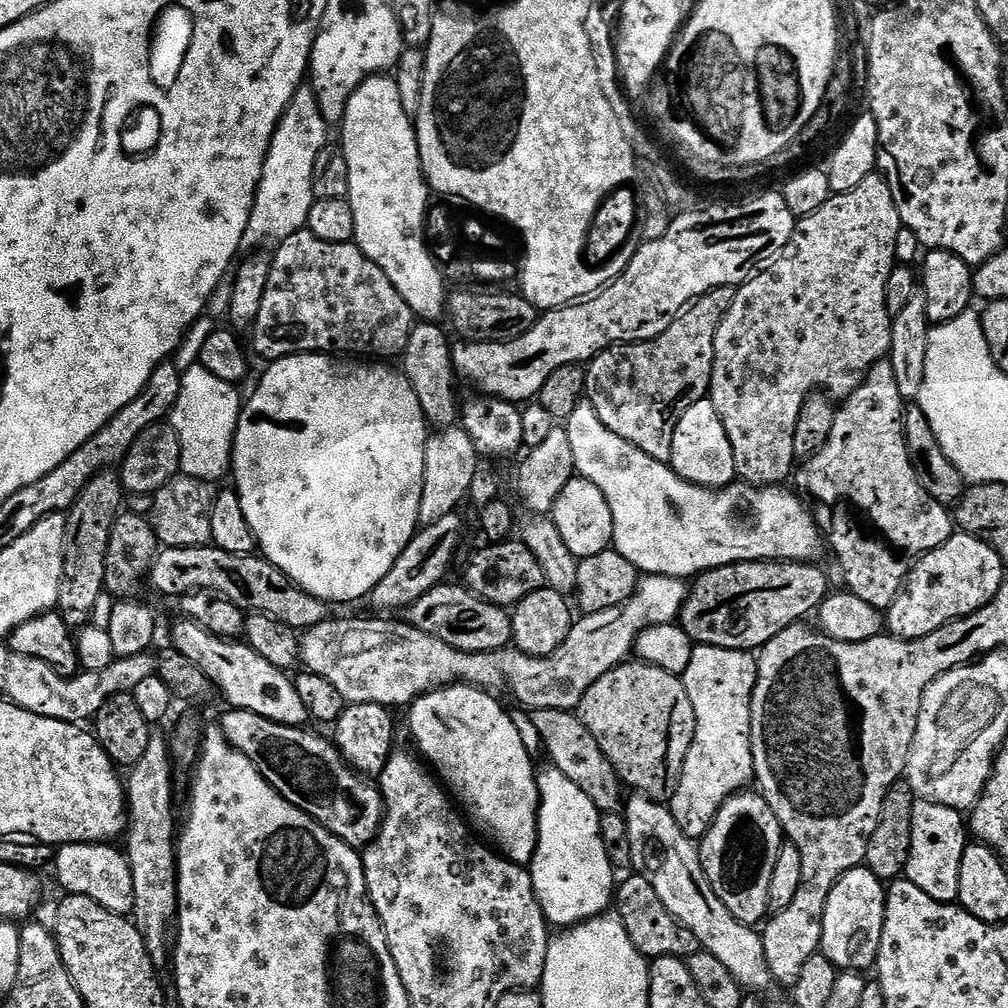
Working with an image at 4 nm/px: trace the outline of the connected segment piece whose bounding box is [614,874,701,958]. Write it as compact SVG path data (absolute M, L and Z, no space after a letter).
M635 874L619 881L614 892L614 912L619 916L622 926L626 926L626 934L630 934L630 942L645 958L655 958L657 956L679 956L687 958L701 951L698 938L662 906L662 898L658 898L658 893L654 891L654 886L646 882L646 878Z

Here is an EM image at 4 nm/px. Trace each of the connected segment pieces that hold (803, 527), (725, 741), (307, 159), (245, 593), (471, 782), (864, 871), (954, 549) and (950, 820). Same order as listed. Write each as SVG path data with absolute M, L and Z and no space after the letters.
M587 398L574 406L574 414L570 414L566 427L579 479L594 482L610 506L614 518L612 548L640 574L696 578L712 568L747 560L794 560L798 564L811 564L821 559L824 548L826 552L821 529L820 532L816 529L807 506L795 496L797 493L787 492L787 487L733 482L724 488L703 488L686 482L668 464L650 458L650 454L642 454L642 450L618 438L618 434L606 430Z
M697 644L690 654L690 666L684 671L682 679L686 694L690 694L690 706L694 706L696 729L670 807L674 822L693 842L703 840L718 810L730 797L753 783L756 771L752 753L752 695L756 661L752 652Z
M302 86L292 95L288 109L282 114L274 130L270 150L262 166L262 178L258 182L250 222L246 226L243 242L245 249L260 250L268 246L264 244L276 246L281 240L290 238L290 234L305 231L310 210L317 201L312 185L314 161L330 143L328 131L330 125L322 118L322 110L318 110L318 102L311 87Z
M215 546L207 548L161 547L152 563L150 584L164 596L179 598L187 592L217 592L246 614L269 616L286 626L307 630L329 619L330 608L325 601L306 594L278 566L265 560L263 555L230 554Z
M463 682L436 688L407 709L408 728L420 747L419 755L446 785L467 819L489 828L487 839L504 857L528 866L536 853L540 825L538 768L522 746L509 709L496 700L493 693Z
M851 868L838 878L830 898L826 902L826 914L822 914L822 942L820 952L834 962L838 970L867 973L878 958L878 946L882 942L882 926L886 918L888 893L885 881L879 880L867 868Z
M957 531L942 546L930 550L912 565L912 571L908 573L904 587L900 589L900 593L886 610L887 631L899 640L917 640L926 638L926 634L934 634L934 630L950 622L961 620L982 610L982 606L989 604L994 594L998 594L998 590L1006 583L1004 572L1006 572L1006 566L1002 558L985 540L971 536L968 532Z
M917 800L910 838L910 858L904 868L904 876L914 882L922 894L930 894L930 898L943 904L956 904L960 898L958 874L962 874L962 854L969 842L970 832L965 817L958 809L929 800Z

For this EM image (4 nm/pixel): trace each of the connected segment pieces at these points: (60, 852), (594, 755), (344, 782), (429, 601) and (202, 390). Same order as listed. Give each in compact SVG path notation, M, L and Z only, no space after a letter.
M111 843L103 844L61 844L54 852L56 880L65 889L65 893L85 896L98 906L116 912L124 908L131 913L134 907L134 878L130 874L128 857Z
M535 710L531 715L543 740L543 751L547 759L552 759L549 761L554 767L562 770L562 774L566 774L574 786L581 788L600 813L620 812L626 800L625 785L614 770L610 758L602 754L602 746L598 746L594 734L582 726L579 715L566 710Z
M234 708L225 713L224 721L219 721L218 724L224 731L224 737L238 751L246 754L246 758L250 758L254 766L258 766L262 778L266 778L266 782L270 782L270 786L274 786L274 790L278 790L278 794L286 798L286 802L298 806L298 810L317 820L322 827L330 830L351 848L363 850L376 839L377 834L380 833L380 824L384 820L384 796L369 777L361 776L345 762L343 754L329 737L327 740L316 732L308 732L307 727L295 728L270 722L270 718L250 714L250 710Z
M445 582L430 590L430 594L422 594L422 598L418 598L418 602L407 609L407 623L422 630L422 634L434 634L434 638L442 638L442 642L446 642L446 646L454 646L454 650L493 652L509 647L512 644L512 617L509 609L486 602L459 583L452 583Z
M192 362L180 374L178 402L172 407L170 423L182 446L180 472L190 478L220 482L229 475L232 466L232 447L242 407L241 389L230 382L222 382L210 374L199 362Z

